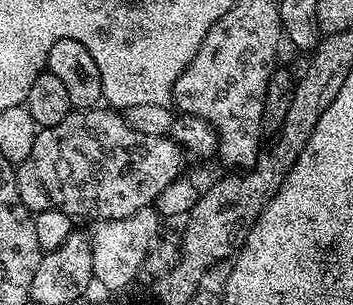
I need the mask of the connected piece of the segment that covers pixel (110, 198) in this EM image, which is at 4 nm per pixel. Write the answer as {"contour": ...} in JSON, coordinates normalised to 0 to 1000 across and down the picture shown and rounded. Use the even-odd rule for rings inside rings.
{"contour":[[[289,348],[204,361],[181,400],[116,423],[102,466],[91,466],[91,505],[48,541],[57,649],[96,702],[156,682],[201,715],[269,708],[278,728],[363,721],[397,685],[428,679],[445,659],[453,623],[518,574],[516,511],[518,489],[490,456],[397,439],[365,407],[354,377],[331,364]]]}

